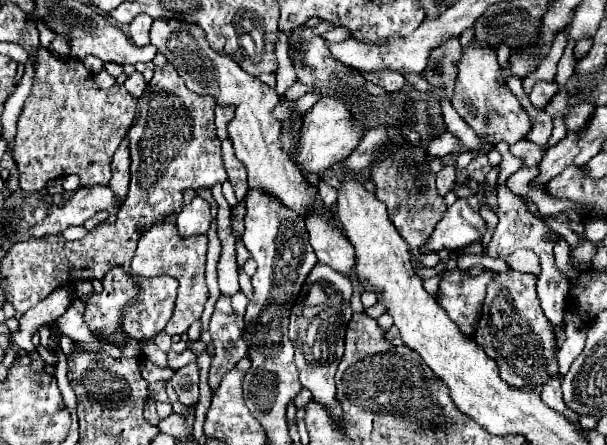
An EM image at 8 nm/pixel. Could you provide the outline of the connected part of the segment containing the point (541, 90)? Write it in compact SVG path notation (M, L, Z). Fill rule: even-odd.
M536 82L528 98L534 108L546 108L556 92L558 92L558 86L554 82Z

